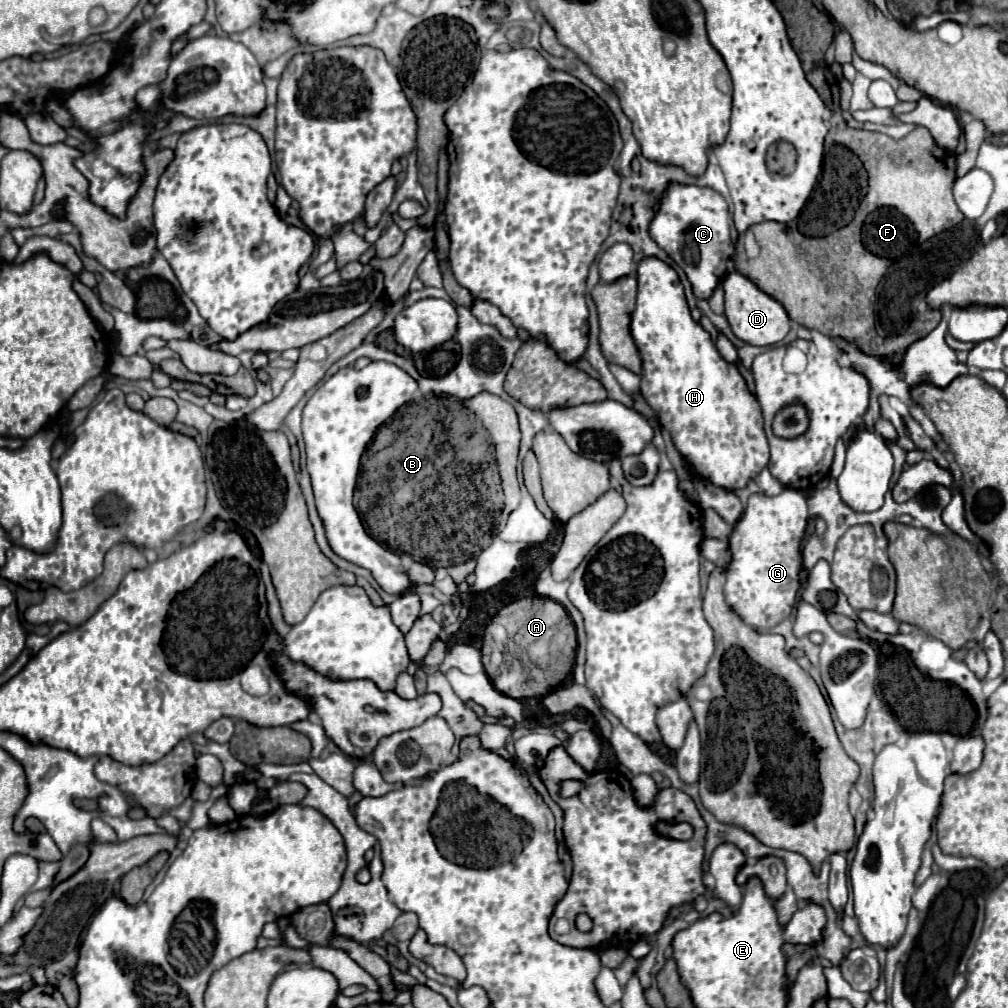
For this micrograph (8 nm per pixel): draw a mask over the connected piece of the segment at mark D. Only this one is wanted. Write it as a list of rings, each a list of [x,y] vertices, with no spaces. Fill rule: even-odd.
[[[732,271],[724,277],[722,281],[724,293],[726,293],[726,317],[730,323],[732,333],[742,339],[744,343],[750,345],[776,345],[780,343],[788,331],[790,331],[790,317],[784,311],[784,307],[774,301],[770,295],[766,295],[764,291],[760,291],[748,277]]]

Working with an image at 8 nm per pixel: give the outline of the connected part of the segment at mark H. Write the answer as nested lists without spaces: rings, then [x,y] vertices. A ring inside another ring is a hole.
[[[644,257],[638,267],[638,301],[631,315],[630,331],[642,357],[640,393],[654,409],[658,423],[670,433],[674,447],[686,465],[702,479],[728,491],[744,489],[766,465],[770,457],[764,417],[758,399],[748,389],[746,379],[734,363],[724,361],[710,335],[690,315],[682,283],[676,271],[656,257]]]

